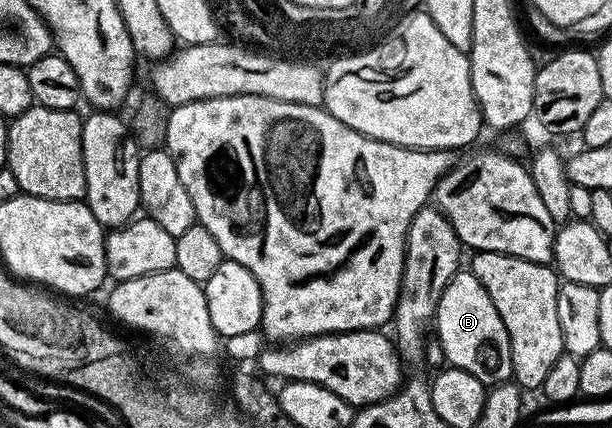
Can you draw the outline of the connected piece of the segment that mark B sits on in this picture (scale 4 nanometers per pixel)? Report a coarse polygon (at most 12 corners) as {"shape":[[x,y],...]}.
{"shape":[[469,269],[438,302],[449,366],[487,385],[513,376],[508,329]]}

